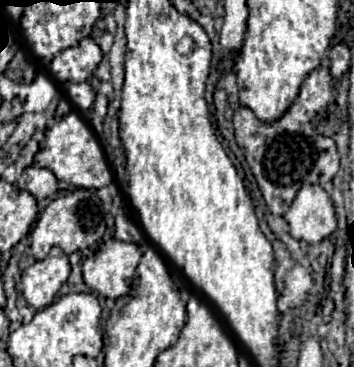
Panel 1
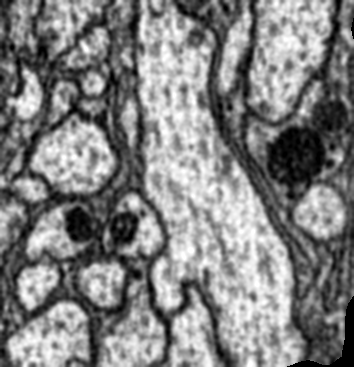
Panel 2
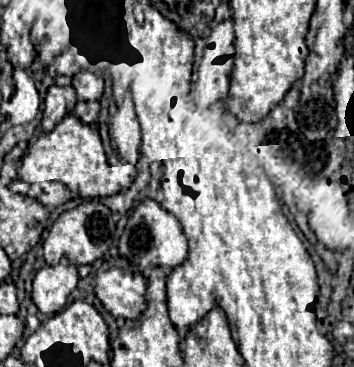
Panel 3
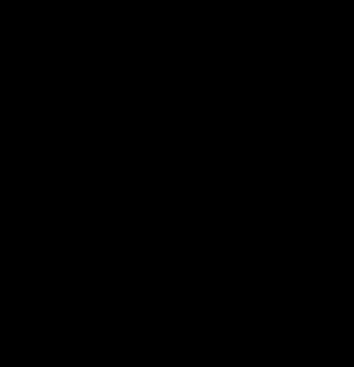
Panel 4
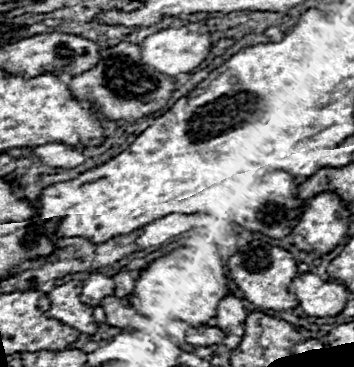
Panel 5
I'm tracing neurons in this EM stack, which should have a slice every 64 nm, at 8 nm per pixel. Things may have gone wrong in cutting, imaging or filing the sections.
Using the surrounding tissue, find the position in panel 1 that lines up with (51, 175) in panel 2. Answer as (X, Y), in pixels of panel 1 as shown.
(61, 167)

